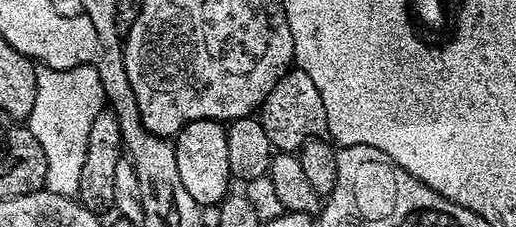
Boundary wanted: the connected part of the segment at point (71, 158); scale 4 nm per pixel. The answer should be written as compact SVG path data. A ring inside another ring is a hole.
M39 66L35 79L37 100L33 100L29 125L33 136L37 136L37 144L41 144L41 152L45 152L45 188L57 196L75 198L81 184L81 168L85 164L89 128L93 128L93 120L97 120L105 108L101 76L97 68L92 66L78 66L68 70Z

